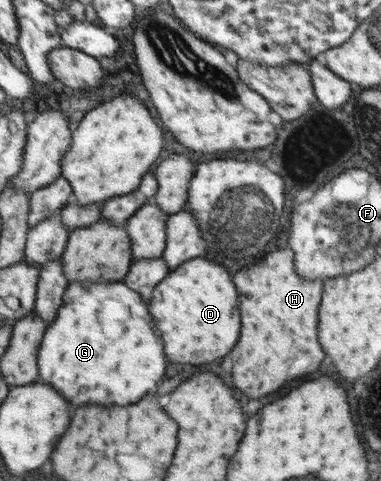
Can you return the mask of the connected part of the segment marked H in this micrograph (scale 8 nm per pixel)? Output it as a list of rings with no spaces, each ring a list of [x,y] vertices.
[[[271,239],[266,257],[258,265],[234,275],[238,293],[242,293],[242,345],[232,353],[232,385],[250,399],[280,389],[286,379],[294,381],[314,373],[326,357],[318,343],[318,307],[324,281],[307,280],[297,272],[290,246],[277,250],[276,239]]]

